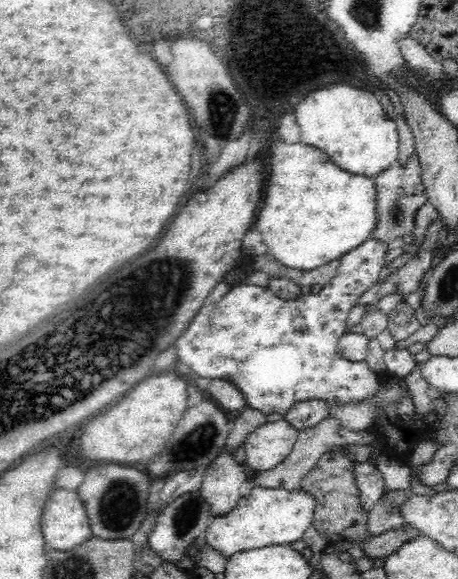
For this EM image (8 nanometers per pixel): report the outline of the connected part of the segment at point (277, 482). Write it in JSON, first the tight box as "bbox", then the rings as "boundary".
{"bbox":[251,415,373,491],"boundary":[[[332,415],[327,416],[319,425],[300,431],[295,443],[294,450],[281,465],[270,471],[262,471],[254,475],[251,485],[258,485],[265,488],[286,489],[289,491],[301,491],[301,481],[305,473],[319,461],[324,453],[335,451],[347,444],[373,445],[373,438],[369,438],[366,433],[350,432],[344,429],[339,420]]]}

